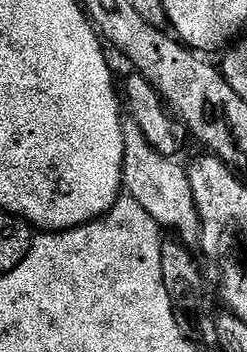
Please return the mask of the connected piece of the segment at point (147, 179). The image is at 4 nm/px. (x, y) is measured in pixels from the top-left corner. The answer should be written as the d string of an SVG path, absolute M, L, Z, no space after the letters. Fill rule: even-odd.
M131 119L124 122L125 154L123 155L123 175L121 183L124 192L143 211L155 219L162 230L176 235L186 246L193 247L198 244L201 235L201 220L199 211L195 207L195 195L191 195L191 183L189 182L189 170L184 164L180 165L173 157L164 157L143 139L143 131ZM178 233L178 234L177 234Z

